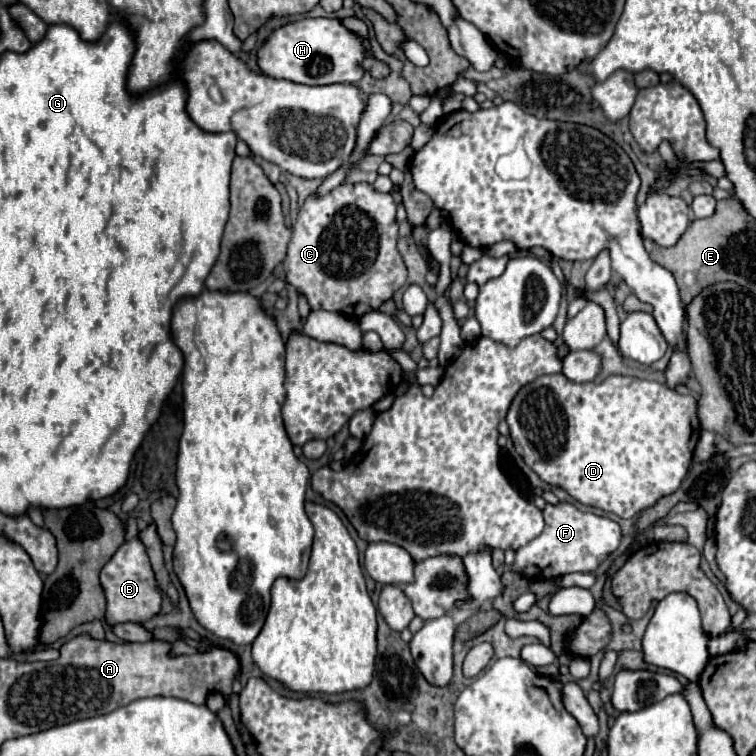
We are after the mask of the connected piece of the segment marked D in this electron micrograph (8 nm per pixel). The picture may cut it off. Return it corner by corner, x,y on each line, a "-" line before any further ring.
563,374
539,376
517,392
507,412
507,424
515,450
541,480
563,488
573,500
585,506
613,512
619,518
633,518
651,508
651,504
657,504
659,498
679,490
683,476
689,472
701,432
693,396
633,376
609,376
599,384
575,384

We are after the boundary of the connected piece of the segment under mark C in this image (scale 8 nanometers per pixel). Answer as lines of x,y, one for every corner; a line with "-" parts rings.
341,184
325,198
317,200
315,196
309,196
303,204
297,224
293,226
287,258
283,260
285,280
307,296
311,308
335,310
359,318
365,312
377,310
379,304
389,300
407,280
407,268
397,252
397,240
395,202
391,194
375,192
371,184

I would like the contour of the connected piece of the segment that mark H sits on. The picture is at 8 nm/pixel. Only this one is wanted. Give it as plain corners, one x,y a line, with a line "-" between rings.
303,18
289,22
269,34
257,50
259,68
273,78
283,78
307,86
333,84
339,80
363,78
363,44
343,28
339,18

